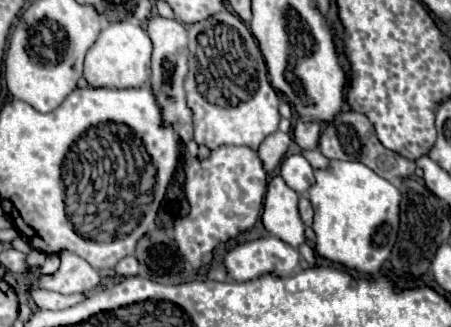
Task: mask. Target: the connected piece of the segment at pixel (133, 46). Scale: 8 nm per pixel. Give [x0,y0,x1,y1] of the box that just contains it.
[84,20,152,88]

